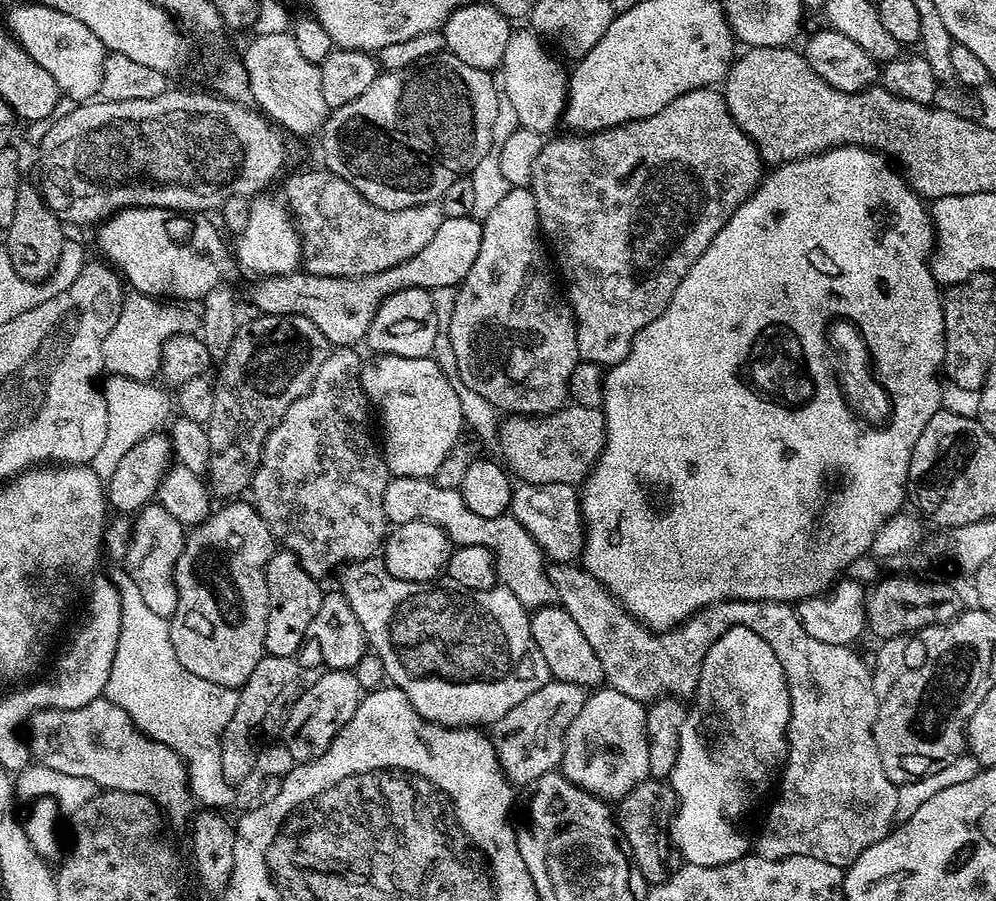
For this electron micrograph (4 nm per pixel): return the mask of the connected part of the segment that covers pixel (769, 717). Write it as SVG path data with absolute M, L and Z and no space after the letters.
M741 624L734 625L713 642L700 663L700 677L680 731L678 762L674 762L670 777L677 806L668 826L668 835L675 851L677 848L687 863L712 866L749 855L750 840L744 837L736 823L747 814L748 808L755 806L768 783L771 780L773 783L774 773L783 769L788 759L789 722L790 690L778 654L774 654L770 642L758 638L754 630Z

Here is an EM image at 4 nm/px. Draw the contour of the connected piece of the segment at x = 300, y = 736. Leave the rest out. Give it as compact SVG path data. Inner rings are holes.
M339 668L333 672L324 672L322 678L318 678L292 703L291 708L287 709L282 725L282 733L284 732L282 742L290 750L293 761L296 764L305 764L322 754L326 754L326 750L330 750L330 742L334 742L334 738L344 729L346 722L350 722L350 718L354 718L354 710L358 710L361 699L362 689L355 671Z

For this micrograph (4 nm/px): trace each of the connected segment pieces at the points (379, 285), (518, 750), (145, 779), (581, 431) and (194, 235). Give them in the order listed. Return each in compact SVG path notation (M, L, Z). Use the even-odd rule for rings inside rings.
M444 218L442 226L430 238L430 243L422 246L414 258L406 258L406 262L398 262L398 266L390 266L390 270L380 270L378 274L365 276L319 276L303 270L287 272L285 276L265 276L257 279L252 288L252 304L257 313L265 316L305 316L326 334L329 345L356 346L367 337L370 322L374 322L374 314L378 314L378 306L390 298L390 294L398 294L403 288L456 288L470 274L470 266L474 266L474 258L478 258L478 250L482 246L482 223L476 218Z
M549 679L542 690L534 690L530 698L518 702L510 714L502 714L502 718L491 725L490 735L498 762L513 785L527 786L534 778L542 778L542 774L559 769L568 727L574 718L578 718L578 710L582 710L585 699L585 689L570 682Z
M95 700L86 706L82 706L80 709L78 709L78 714L73 715L72 717L70 732L64 732L64 736L60 736L60 740L60 749L58 750L57 748L52 748L52 752L48 752L50 762L48 763L47 767L58 770L62 774L70 774L71 776L89 776L89 778L91 778L91 780L96 783L97 786L110 792L133 792L134 794L148 796L155 804L157 804L159 808L161 808L165 817L167 817L171 823L173 820L173 822L176 824L185 823L184 825L187 825L189 821L193 819L194 807L192 808L192 804L194 805L194 797L192 795L192 788L190 785L188 785L187 764L185 764L183 758L177 752L170 750L170 746L166 746L157 740L151 740L151 738L148 737L147 734L142 731L142 729L136 727L136 724L133 722L133 720L126 719L124 711L122 711L122 709L118 706L114 706L113 704L109 704L107 702L101 703L100 700Z
M569 403L559 412L550 412L546 416L509 415L499 421L498 443L500 442L499 459L506 465L507 471L517 481L526 484L547 485L568 483L583 485L587 475L596 463L600 449L604 446L604 413L600 408L587 408Z
M123 208L99 225L96 244L101 257L120 273L132 292L196 302L211 288L223 285L232 268L234 272L233 253L224 245L221 229L208 219L204 214L181 214L169 208Z

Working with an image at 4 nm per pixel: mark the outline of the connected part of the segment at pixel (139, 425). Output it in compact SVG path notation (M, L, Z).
M109 375L103 381L102 391L108 415L106 439L103 440L102 446L98 446L98 454L94 454L90 465L99 474L101 480L107 482L111 478L114 474L114 466L118 466L118 462L124 457L126 450L130 450L130 446L134 446L143 436L148 436L151 432L161 431L160 423L164 419L167 421L173 415L173 397L167 396L163 392L165 389L159 383L157 384L147 380L113 375Z

